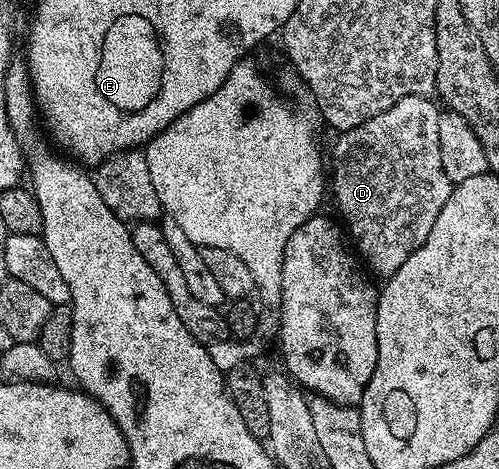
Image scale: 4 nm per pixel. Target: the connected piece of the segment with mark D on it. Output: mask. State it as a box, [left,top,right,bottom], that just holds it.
[330,95,454,281]

